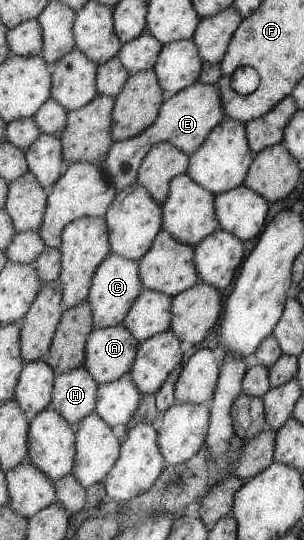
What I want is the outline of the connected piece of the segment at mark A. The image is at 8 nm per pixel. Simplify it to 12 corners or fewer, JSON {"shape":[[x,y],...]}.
{"shape":[[122,323],[95,328],[85,354],[99,385],[125,376],[140,342]]}

